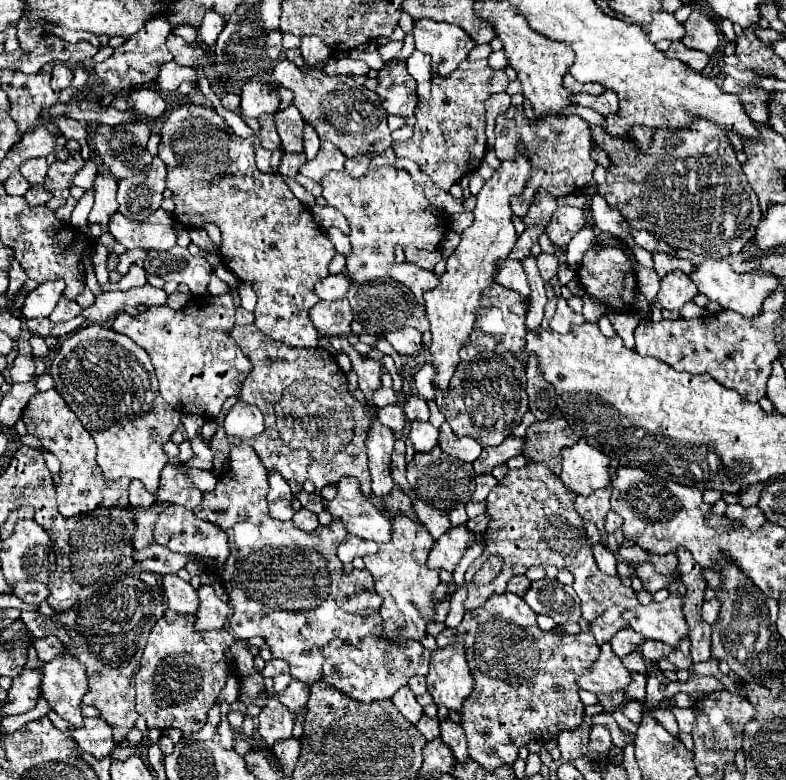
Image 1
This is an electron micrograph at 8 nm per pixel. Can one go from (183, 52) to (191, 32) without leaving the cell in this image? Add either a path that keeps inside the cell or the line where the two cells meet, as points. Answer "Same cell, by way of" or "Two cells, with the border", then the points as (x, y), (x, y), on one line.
Two cells, with the border (173, 33), (175, 35), (179, 35), (179, 37), (182, 37), (185, 41), (188, 41), (188, 43), (194, 43), (194, 41), (199, 40)

